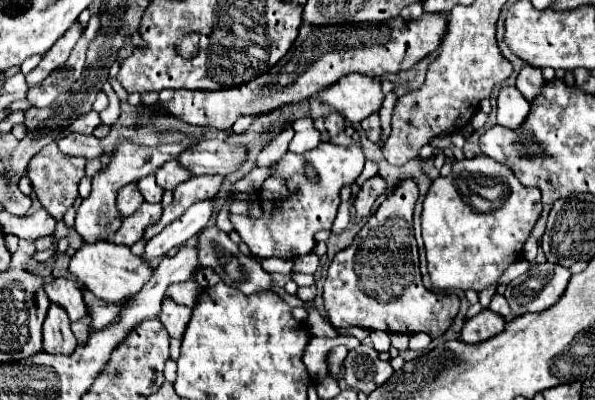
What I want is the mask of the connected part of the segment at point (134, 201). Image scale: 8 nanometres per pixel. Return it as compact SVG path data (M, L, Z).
M127 184L127 186L123 186L121 190L119 190L119 196L117 196L117 208L119 208L119 212L121 212L121 218L127 218L127 216L131 216L141 204L143 204L143 196L139 194L139 190L137 190L137 186L135 188L131 188L131 184Z

